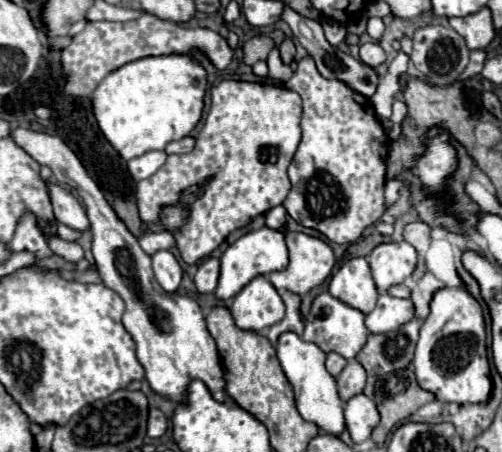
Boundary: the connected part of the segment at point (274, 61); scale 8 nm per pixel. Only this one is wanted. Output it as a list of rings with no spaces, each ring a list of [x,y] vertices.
[[[274,48],[274,50],[270,52],[270,56],[268,56],[268,68],[270,68],[268,78],[278,80],[278,82],[288,82],[288,78],[292,76],[290,66],[286,66],[286,64],[280,60],[280,52],[278,52],[278,48]]]

